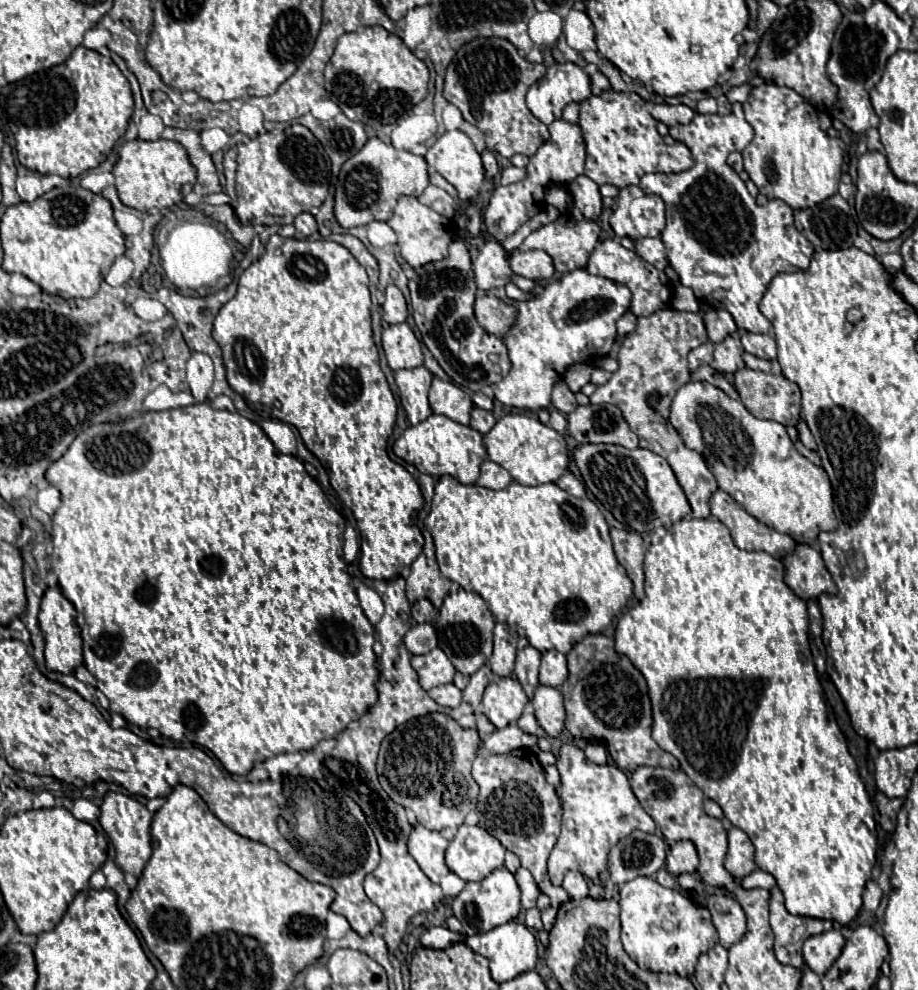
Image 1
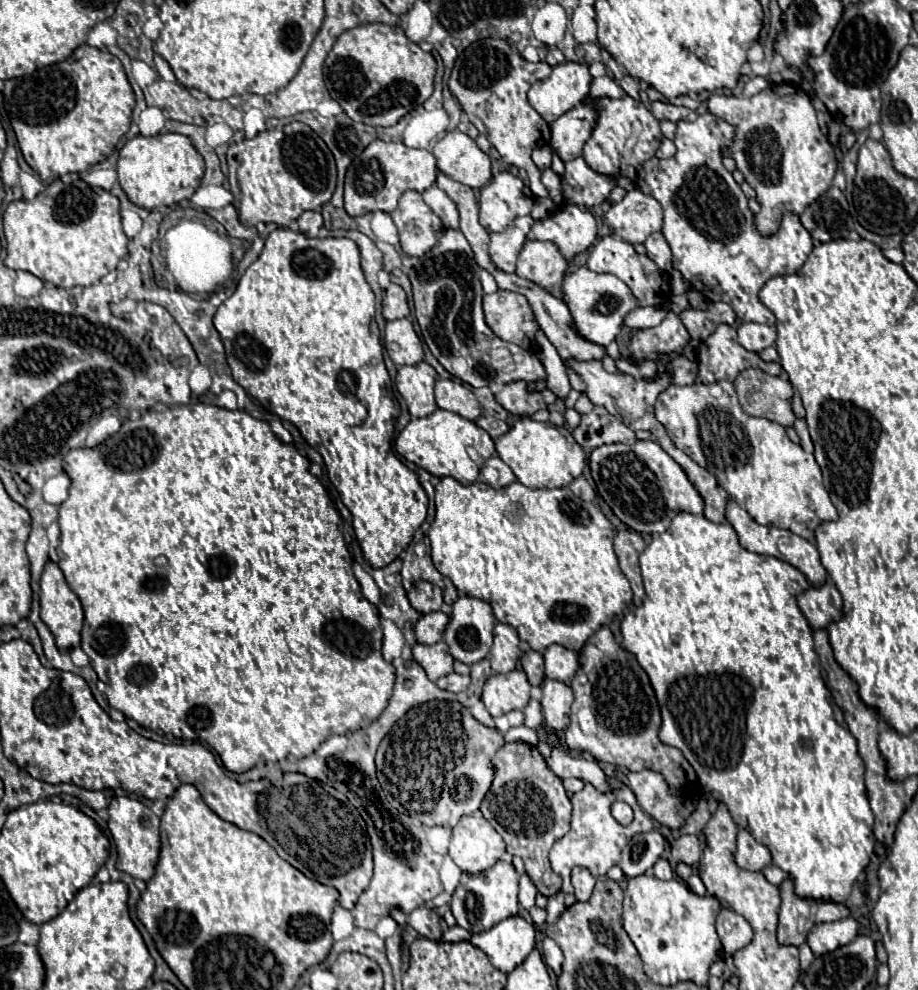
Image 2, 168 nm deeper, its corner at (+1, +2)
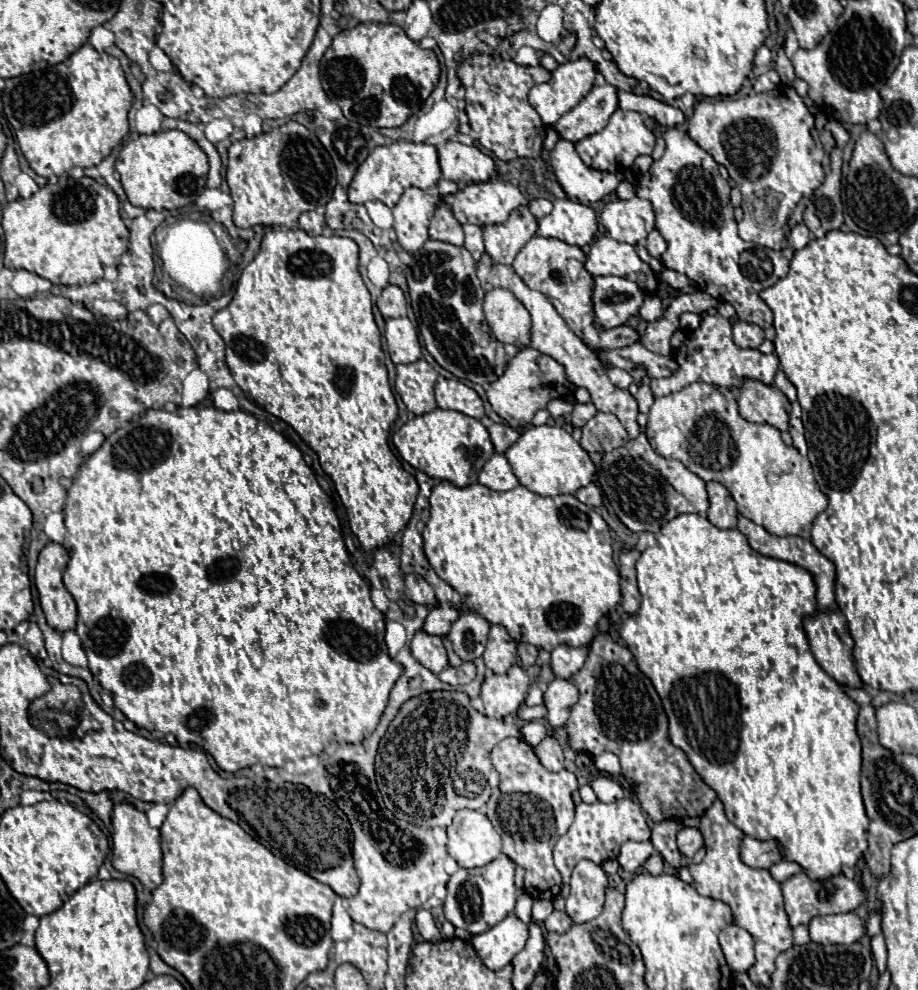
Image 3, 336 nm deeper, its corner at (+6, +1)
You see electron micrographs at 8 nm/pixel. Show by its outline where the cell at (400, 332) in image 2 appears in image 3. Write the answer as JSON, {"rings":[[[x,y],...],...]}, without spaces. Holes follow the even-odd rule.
{"rings":[[[406,316],[386,320],[384,336],[388,342],[388,354],[394,364],[410,364],[422,358],[422,348],[418,342],[416,328]]]}

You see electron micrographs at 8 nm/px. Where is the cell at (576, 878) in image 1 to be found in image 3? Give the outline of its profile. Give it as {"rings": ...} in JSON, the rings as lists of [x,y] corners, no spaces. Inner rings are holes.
{"rings":[[[590,860],[576,864],[570,878],[570,896],[566,898],[566,912],[572,922],[582,924],[602,912],[606,884],[608,876],[598,864],[592,864]]]}

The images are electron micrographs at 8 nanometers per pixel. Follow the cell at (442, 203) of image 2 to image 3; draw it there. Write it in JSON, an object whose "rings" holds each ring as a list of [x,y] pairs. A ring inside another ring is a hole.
{"rings":[[[440,198],[436,204],[436,210],[434,210],[434,216],[430,222],[430,238],[444,240],[444,242],[450,242],[456,246],[464,244],[462,226],[454,216],[452,206],[444,198]]]}

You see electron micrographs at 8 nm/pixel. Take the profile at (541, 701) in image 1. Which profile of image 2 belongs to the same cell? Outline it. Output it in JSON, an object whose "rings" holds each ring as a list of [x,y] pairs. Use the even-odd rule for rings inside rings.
{"rings":[[[545,679],[543,681],[543,717],[545,723],[555,729],[563,731],[569,725],[569,709],[573,703],[573,689],[561,681]]]}

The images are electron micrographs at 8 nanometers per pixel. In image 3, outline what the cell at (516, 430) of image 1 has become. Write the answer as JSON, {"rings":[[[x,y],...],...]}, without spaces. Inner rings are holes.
{"rings":[[[528,426],[504,456],[508,458],[520,484],[540,496],[574,494],[578,488],[592,482],[596,472],[594,462],[580,444],[566,430],[556,426]]]}

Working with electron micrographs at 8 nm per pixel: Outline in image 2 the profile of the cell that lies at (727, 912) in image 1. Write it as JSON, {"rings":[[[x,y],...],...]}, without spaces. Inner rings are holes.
{"rings":[[[723,907],[717,915],[717,933],[727,955],[733,955],[735,951],[743,949],[753,939],[751,925],[733,909],[727,907]]]}

